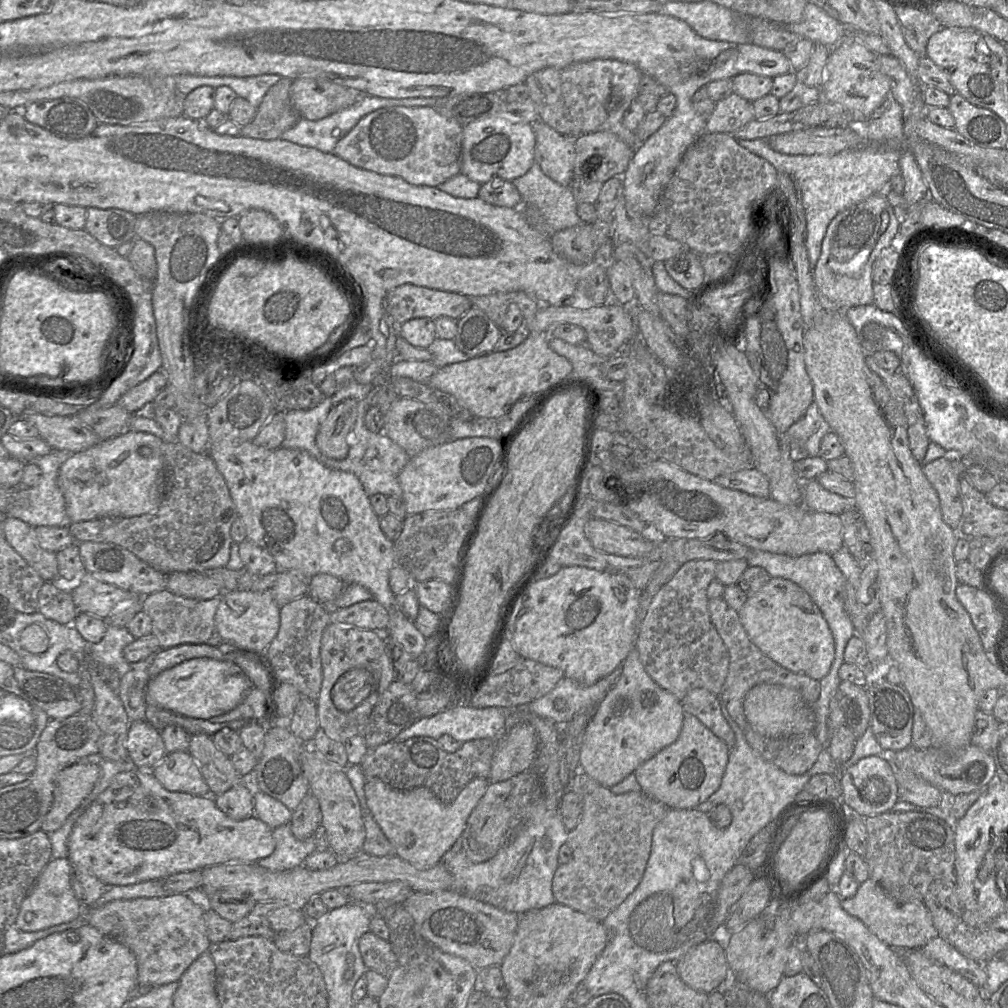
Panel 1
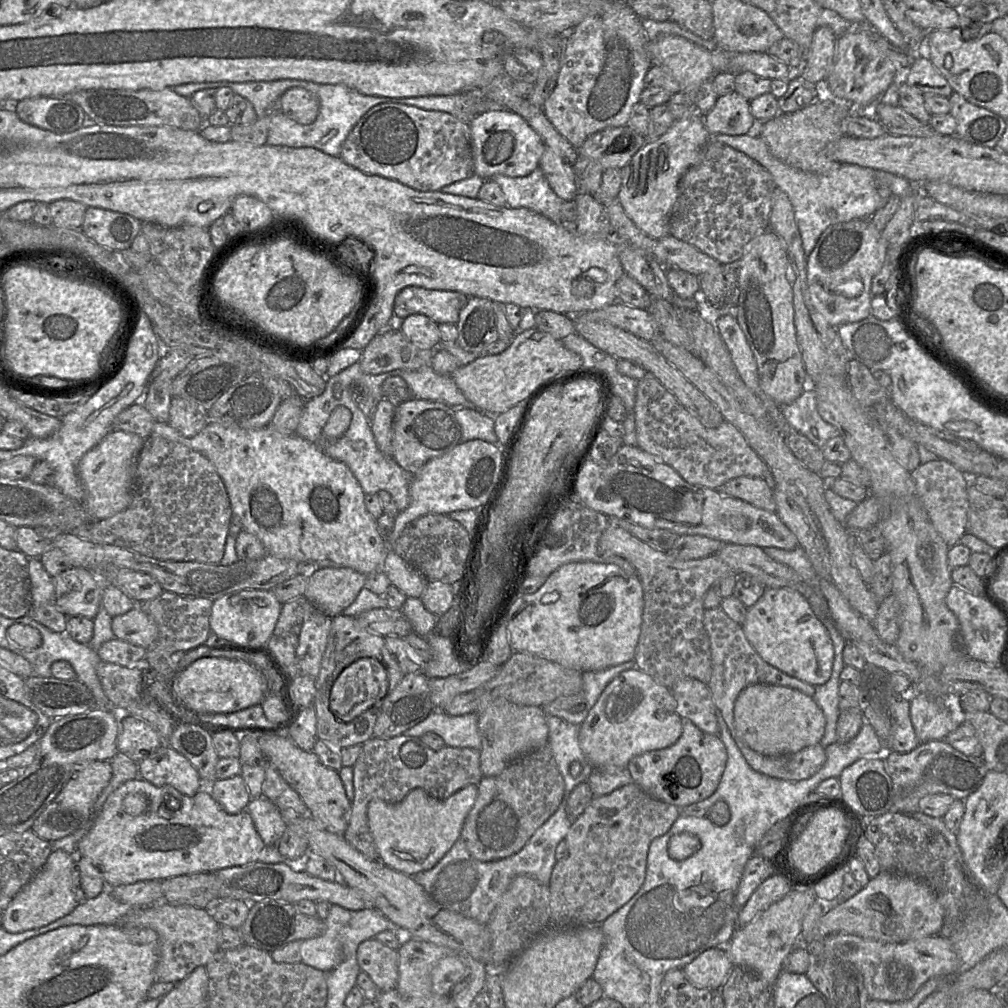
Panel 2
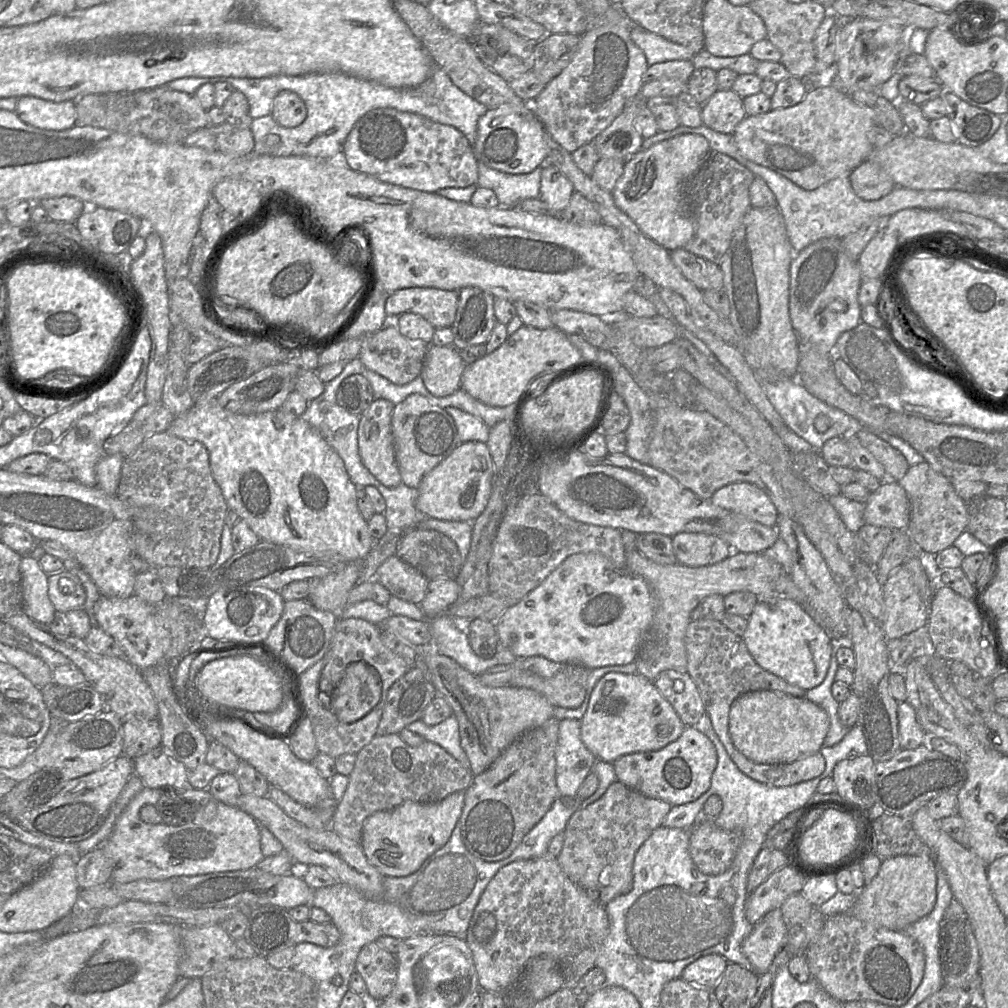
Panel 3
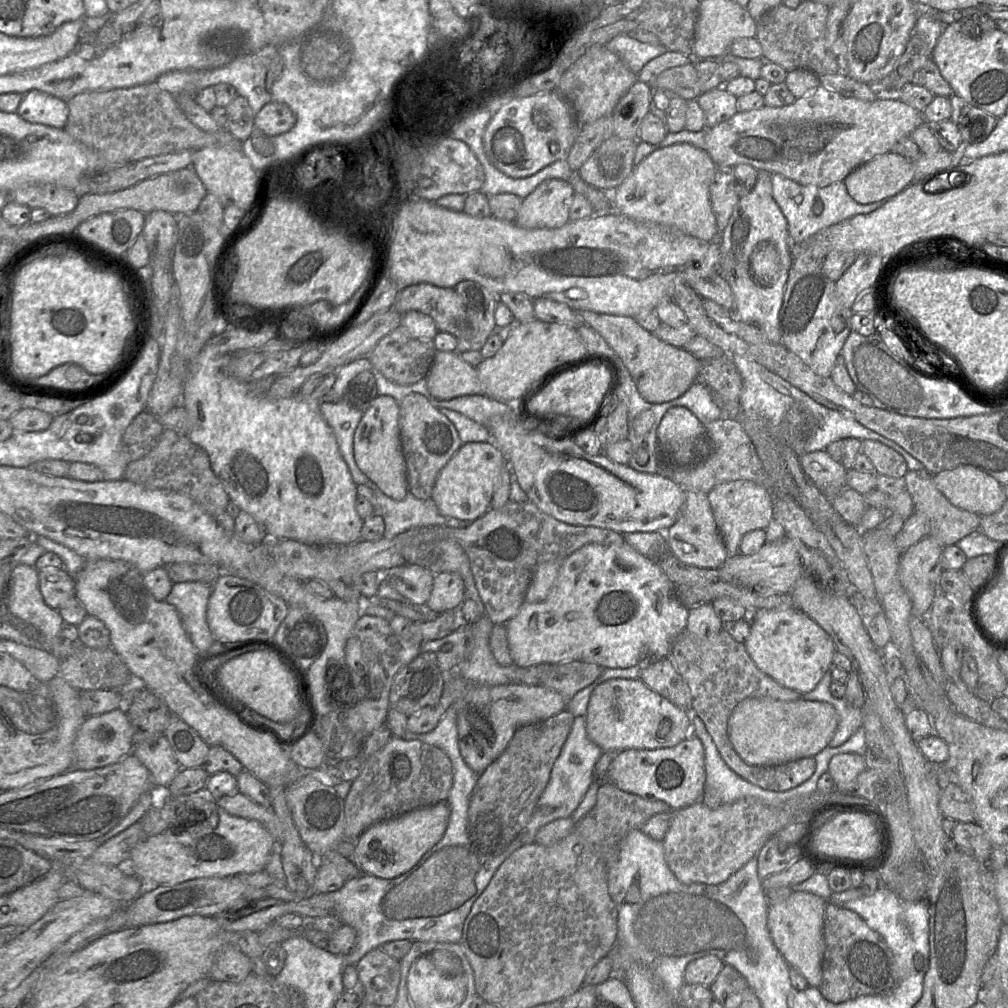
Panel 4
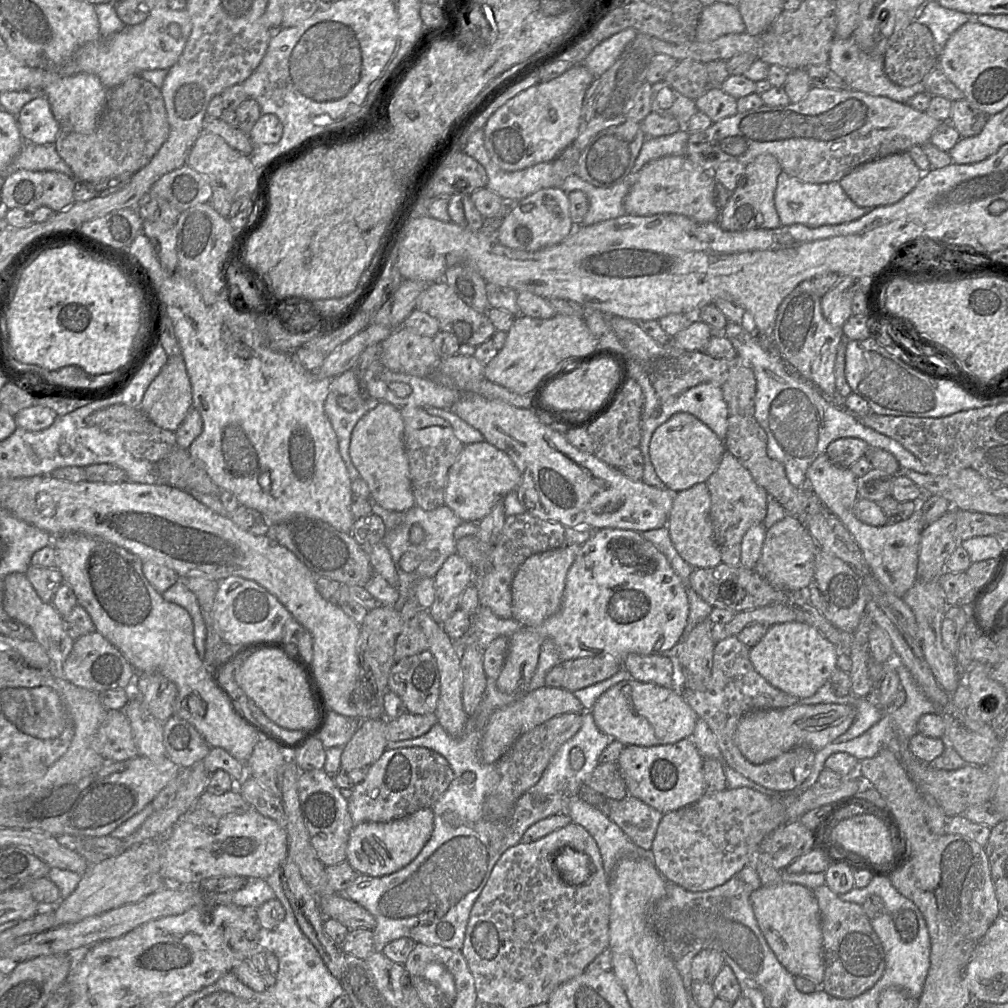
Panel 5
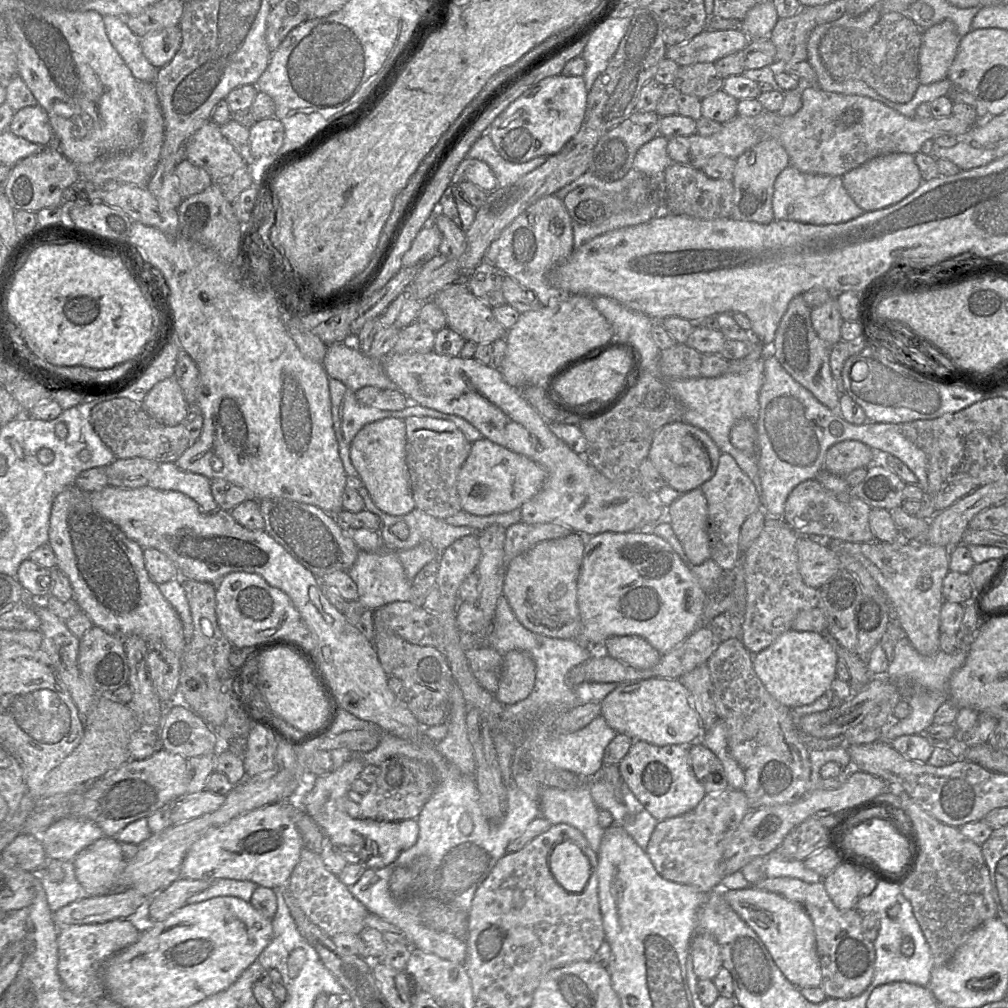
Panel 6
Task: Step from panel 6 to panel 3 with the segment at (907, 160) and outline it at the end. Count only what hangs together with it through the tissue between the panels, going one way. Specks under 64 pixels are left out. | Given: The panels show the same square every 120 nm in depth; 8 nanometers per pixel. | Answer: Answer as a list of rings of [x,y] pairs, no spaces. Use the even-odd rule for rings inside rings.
[[[865,160],[849,173],[854,193],[862,200],[873,201],[889,194],[895,183],[876,162]]]

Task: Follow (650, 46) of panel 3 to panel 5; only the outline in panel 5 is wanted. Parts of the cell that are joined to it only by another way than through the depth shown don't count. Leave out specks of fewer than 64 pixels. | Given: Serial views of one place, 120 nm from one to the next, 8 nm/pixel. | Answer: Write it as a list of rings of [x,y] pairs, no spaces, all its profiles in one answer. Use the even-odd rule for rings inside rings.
[[[634,28],[624,29],[599,43],[585,58],[583,65],[593,74],[599,77],[619,57],[624,47],[636,36],[638,32]]]

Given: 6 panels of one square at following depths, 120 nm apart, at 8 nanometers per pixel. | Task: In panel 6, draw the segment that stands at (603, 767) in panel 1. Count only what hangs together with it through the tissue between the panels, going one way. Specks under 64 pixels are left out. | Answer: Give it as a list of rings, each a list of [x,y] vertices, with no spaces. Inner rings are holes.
[[[650,678],[621,683],[601,702],[601,715],[618,734],[657,746],[702,743],[704,728],[680,679]]]

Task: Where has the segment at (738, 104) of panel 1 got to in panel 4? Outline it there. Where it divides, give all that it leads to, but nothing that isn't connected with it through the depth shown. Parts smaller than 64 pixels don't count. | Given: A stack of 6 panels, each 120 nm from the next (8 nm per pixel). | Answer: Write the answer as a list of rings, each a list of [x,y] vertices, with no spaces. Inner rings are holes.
[[[724,86],[701,93],[697,102],[704,112],[706,128],[713,128],[739,112],[737,99]]]

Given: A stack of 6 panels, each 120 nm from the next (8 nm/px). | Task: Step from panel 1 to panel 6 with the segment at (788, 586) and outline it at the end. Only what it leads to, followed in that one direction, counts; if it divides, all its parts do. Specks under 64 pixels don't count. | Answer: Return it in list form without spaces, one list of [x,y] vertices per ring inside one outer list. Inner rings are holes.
[[[789,629],[769,647],[753,655],[753,666],[767,691],[782,705],[794,709],[813,703],[830,689],[837,676],[838,659],[825,633]]]

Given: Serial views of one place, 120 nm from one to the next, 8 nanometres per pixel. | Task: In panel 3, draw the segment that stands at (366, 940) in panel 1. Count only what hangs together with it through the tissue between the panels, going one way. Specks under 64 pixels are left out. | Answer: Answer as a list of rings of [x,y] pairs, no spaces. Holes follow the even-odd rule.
[[[373,941],[360,950],[356,960],[356,971],[366,983],[366,998],[371,1001],[383,1001],[396,985],[398,961],[396,955]]]

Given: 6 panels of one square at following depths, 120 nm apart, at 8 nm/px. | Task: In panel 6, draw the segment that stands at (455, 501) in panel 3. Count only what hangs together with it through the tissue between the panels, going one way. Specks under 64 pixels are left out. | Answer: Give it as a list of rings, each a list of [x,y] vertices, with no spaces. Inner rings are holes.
[[[486,438],[471,444],[471,451],[457,476],[457,492],[462,510],[488,516],[520,508],[541,489],[547,473],[530,458],[513,452]]]

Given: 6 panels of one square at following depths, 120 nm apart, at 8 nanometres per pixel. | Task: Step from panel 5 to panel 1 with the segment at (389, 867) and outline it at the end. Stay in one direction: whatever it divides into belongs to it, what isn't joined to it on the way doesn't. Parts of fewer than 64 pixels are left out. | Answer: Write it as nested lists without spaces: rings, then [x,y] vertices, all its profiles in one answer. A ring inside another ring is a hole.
[[[379,778],[366,779],[364,791],[367,805],[395,848],[396,856],[418,869],[429,869],[442,862],[444,854],[462,835],[471,812],[484,796],[488,785],[488,779],[473,779],[451,803],[441,802],[427,787],[398,790]]]

